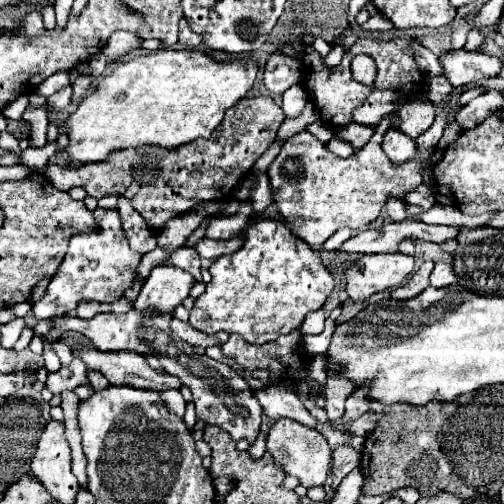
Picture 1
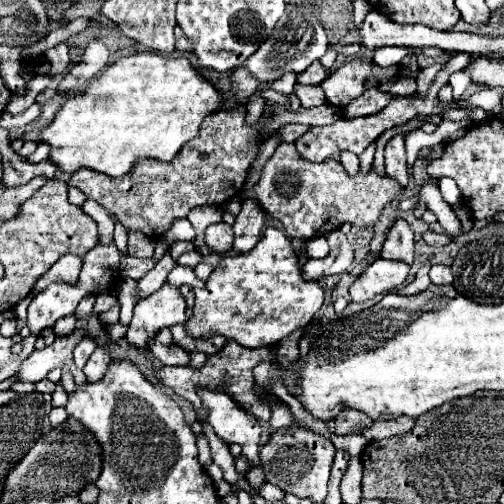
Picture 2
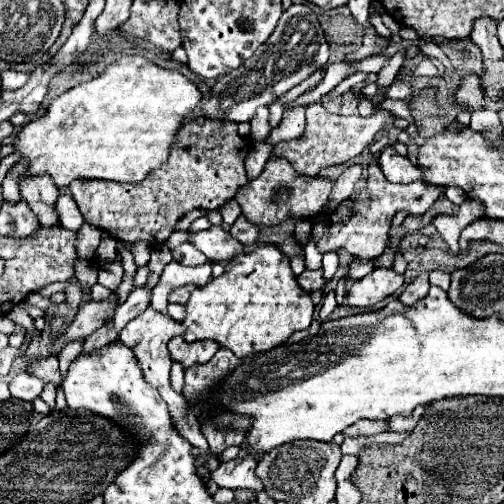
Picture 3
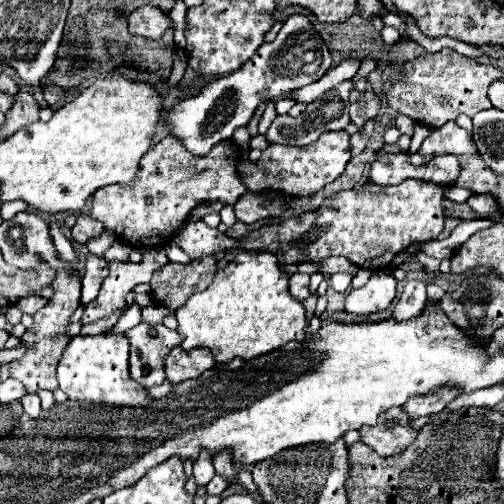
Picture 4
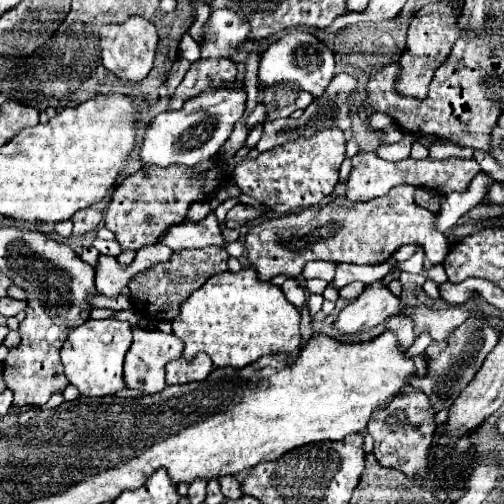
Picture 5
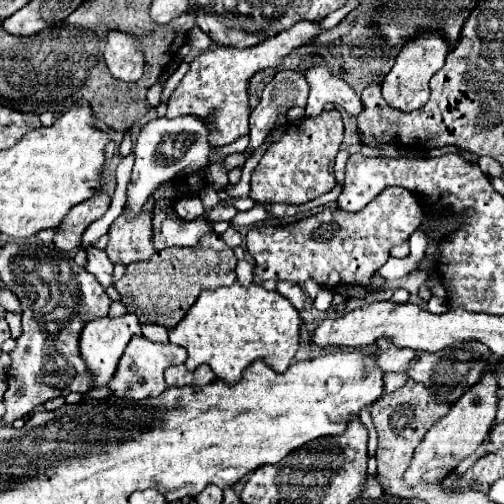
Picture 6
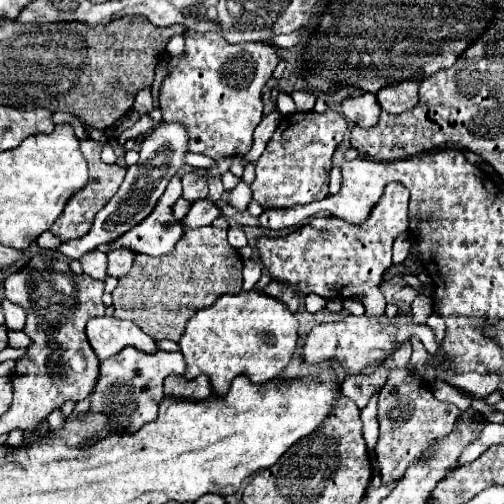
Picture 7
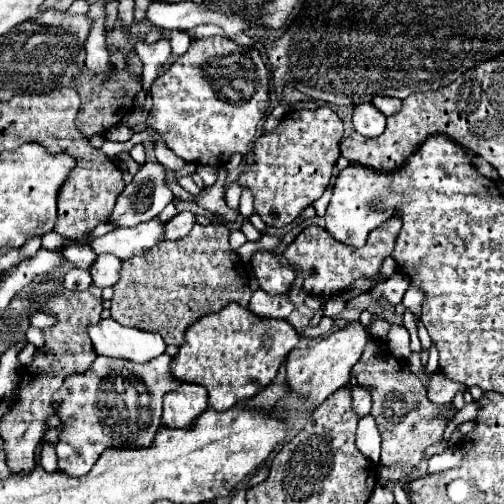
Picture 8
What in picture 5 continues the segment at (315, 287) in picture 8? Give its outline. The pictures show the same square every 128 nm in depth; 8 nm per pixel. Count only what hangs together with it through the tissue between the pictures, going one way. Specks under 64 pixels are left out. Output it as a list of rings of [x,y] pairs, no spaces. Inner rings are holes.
[[[404,184],[370,202],[354,204],[346,198],[334,198],[322,208],[314,206],[294,216],[286,214],[276,220],[264,220],[262,224],[250,228],[244,238],[250,266],[262,282],[280,274],[292,278],[292,272],[296,272],[298,278],[304,264],[312,260],[334,264],[380,264],[404,244],[424,246],[426,258],[432,264],[442,264],[444,256],[450,252],[450,242],[444,234],[432,228],[432,220],[436,218],[434,212],[414,204],[414,190],[414,186]]]

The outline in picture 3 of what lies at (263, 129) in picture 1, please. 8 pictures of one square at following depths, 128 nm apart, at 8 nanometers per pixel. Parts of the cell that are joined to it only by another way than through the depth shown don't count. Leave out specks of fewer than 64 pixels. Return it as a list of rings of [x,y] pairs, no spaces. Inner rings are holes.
[[[204,116],[186,122],[172,146],[164,166],[152,170],[140,184],[118,184],[108,180],[74,180],[70,186],[84,220],[100,230],[110,232],[124,244],[148,242],[164,244],[176,230],[178,220],[194,210],[218,210],[234,198],[248,178],[244,158],[250,150],[250,140],[240,138],[236,124],[208,120]],[[202,156],[206,162],[202,162]]]

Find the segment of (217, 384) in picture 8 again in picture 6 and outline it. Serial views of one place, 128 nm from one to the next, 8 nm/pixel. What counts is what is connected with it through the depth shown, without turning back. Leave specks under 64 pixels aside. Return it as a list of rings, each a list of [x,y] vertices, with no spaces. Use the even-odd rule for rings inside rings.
[[[236,282],[228,288],[202,292],[184,320],[172,330],[170,342],[186,348],[186,368],[196,370],[200,364],[208,364],[220,380],[236,384],[242,370],[256,358],[268,362],[274,372],[284,372],[298,350],[300,324],[298,310],[278,292],[268,292],[258,284],[244,288]]]

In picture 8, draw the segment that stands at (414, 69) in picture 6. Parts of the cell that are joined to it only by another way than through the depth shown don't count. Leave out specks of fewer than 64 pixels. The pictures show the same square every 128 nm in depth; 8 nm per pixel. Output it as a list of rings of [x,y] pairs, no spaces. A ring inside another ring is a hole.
[[[388,96],[374,98],[372,104],[374,104],[384,116],[392,116],[392,114],[396,114],[396,112],[400,110],[400,106],[402,106],[402,102],[400,102],[398,98],[388,98]]]

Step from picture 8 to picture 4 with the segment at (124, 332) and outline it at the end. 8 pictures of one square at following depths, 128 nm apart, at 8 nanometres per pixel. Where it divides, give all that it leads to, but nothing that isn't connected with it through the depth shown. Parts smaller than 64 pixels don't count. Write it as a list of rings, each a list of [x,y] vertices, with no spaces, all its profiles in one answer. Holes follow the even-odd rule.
[[[102,332],[96,336],[78,334],[74,336],[60,362],[58,362],[58,382],[60,388],[68,394],[70,400],[84,402],[108,402],[108,404],[126,404],[126,406],[144,406],[150,404],[152,398],[144,392],[144,388],[130,378],[128,372],[128,338],[122,332]]]

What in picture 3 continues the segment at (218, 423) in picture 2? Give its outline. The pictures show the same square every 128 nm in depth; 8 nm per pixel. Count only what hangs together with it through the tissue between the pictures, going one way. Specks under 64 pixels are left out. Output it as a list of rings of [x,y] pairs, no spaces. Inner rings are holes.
[[[242,450],[242,454],[234,460],[232,466],[220,466],[220,470],[216,470],[216,474],[210,474],[210,478],[220,486],[220,488],[248,488],[252,492],[262,492],[264,484],[260,478],[256,478],[256,460]]]

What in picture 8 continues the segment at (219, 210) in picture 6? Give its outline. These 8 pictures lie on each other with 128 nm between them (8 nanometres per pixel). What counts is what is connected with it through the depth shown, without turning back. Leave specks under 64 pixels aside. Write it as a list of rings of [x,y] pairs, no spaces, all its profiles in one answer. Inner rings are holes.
[[[180,212],[170,222],[166,222],[164,240],[180,240],[192,230],[192,226],[194,226],[194,214]]]

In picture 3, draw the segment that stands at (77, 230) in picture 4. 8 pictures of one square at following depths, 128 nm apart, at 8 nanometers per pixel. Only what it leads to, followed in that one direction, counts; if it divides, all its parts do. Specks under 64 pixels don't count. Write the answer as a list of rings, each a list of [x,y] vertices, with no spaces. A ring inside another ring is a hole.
[[[82,224],[82,228],[76,232],[76,246],[78,246],[78,256],[82,258],[94,258],[94,250],[100,244],[102,230],[94,228],[90,224]]]

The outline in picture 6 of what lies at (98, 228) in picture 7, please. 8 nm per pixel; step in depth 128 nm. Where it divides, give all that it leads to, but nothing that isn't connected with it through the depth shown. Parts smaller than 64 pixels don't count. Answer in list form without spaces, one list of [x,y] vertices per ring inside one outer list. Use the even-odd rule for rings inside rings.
[[[180,116],[180,118],[156,118],[148,122],[136,140],[134,154],[136,164],[132,170],[132,178],[128,182],[126,192],[126,210],[130,216],[138,216],[144,210],[144,204],[156,192],[156,188],[168,180],[194,174],[208,166],[210,156],[208,144],[208,124],[194,116]]]

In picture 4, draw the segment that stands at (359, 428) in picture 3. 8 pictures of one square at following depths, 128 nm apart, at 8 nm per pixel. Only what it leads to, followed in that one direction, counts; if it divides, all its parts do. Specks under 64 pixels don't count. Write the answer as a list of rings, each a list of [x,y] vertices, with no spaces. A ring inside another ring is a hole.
[[[390,408],[384,412],[384,416],[380,416],[380,422],[376,426],[360,428],[362,442],[384,458],[400,454],[418,436],[418,430],[414,430],[410,422],[412,418],[404,412],[404,408]]]

